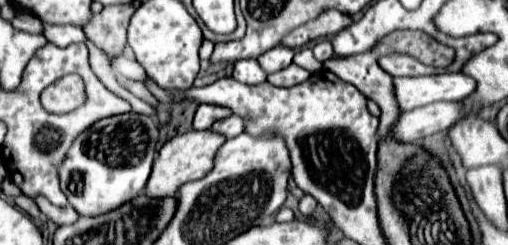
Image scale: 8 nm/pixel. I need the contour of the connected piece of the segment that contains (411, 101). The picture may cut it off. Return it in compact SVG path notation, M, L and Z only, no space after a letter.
M443 73L429 77L395 77L393 87L399 111L409 111L437 101L461 101L473 93L475 81L463 73Z

